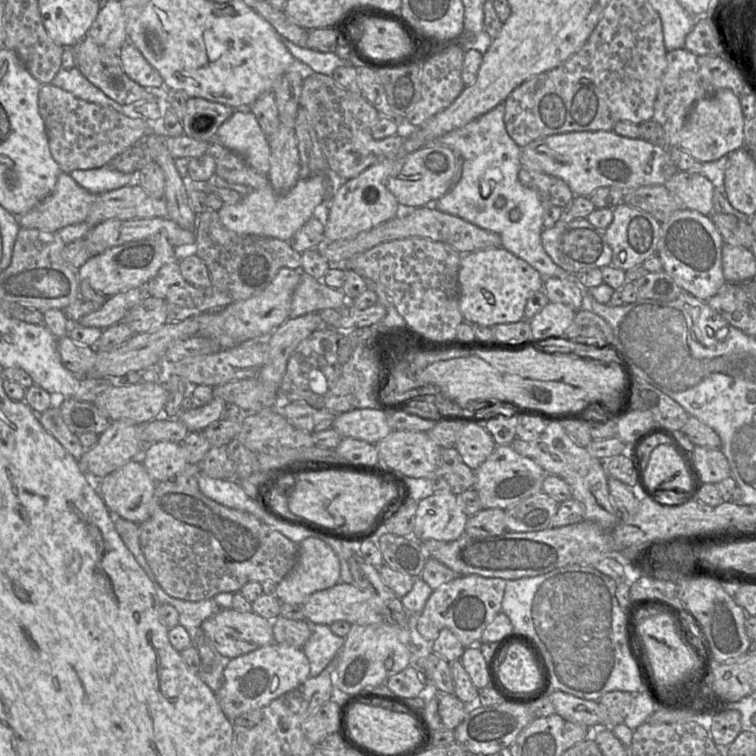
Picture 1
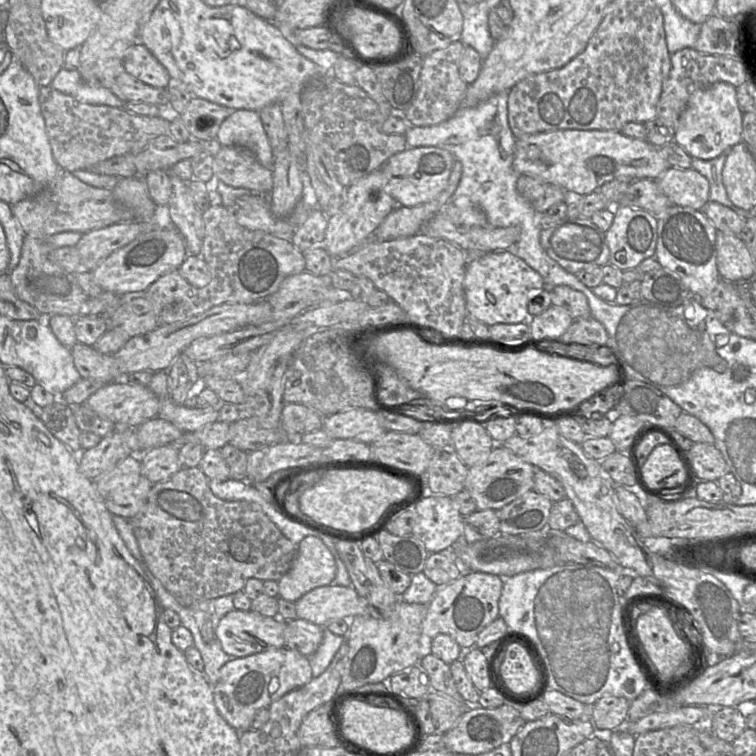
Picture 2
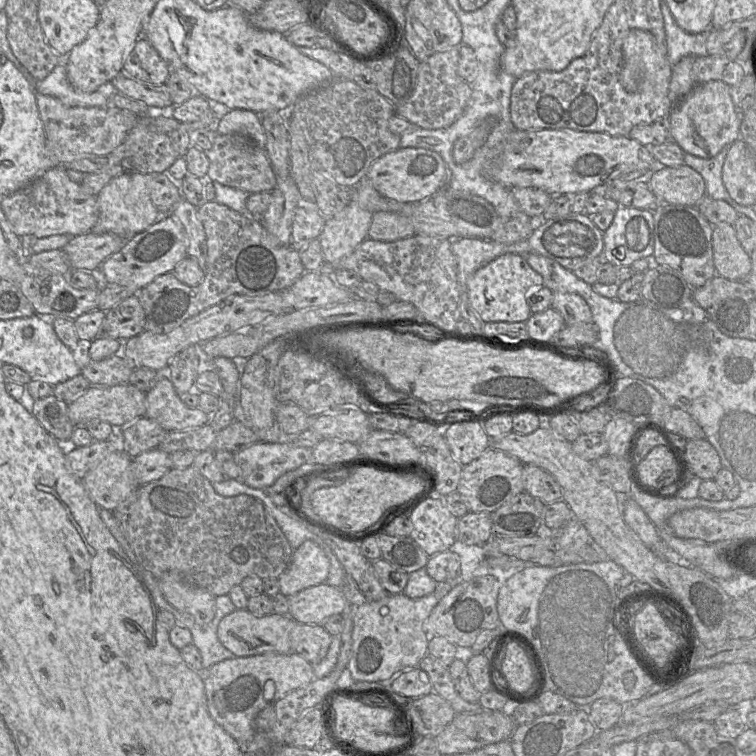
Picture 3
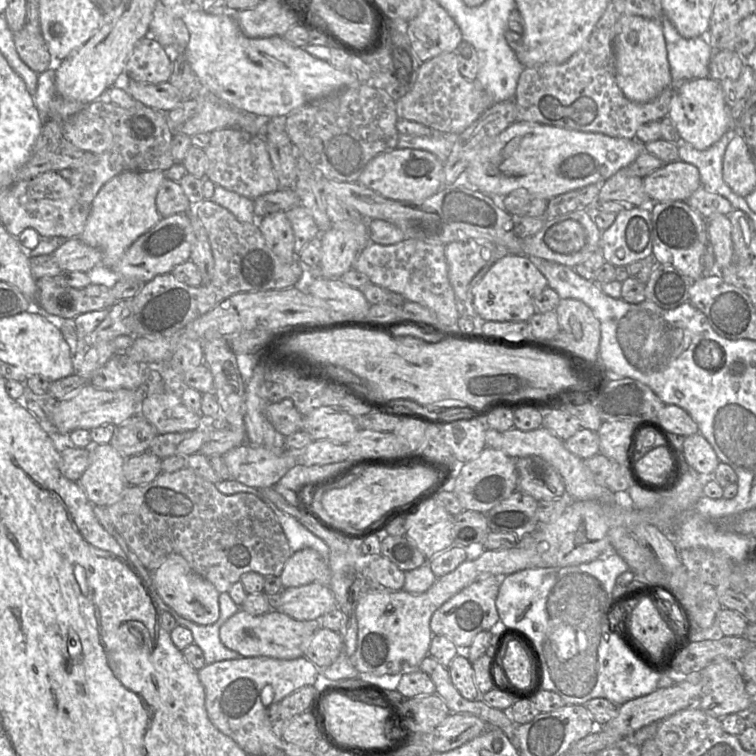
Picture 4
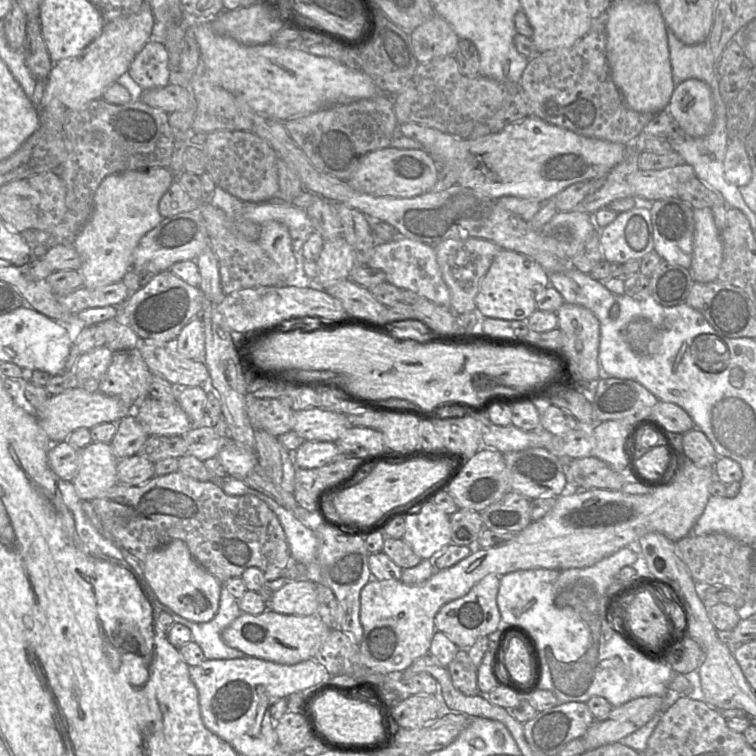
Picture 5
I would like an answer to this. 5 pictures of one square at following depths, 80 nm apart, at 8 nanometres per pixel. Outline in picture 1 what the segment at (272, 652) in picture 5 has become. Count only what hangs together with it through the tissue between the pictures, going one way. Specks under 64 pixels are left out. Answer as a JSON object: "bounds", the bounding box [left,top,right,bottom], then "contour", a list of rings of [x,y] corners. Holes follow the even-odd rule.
{"bounds":[201,608,272,659],"contour":[[[229,608],[204,620],[201,629],[219,654],[232,659],[272,644],[272,621],[254,612]]]}

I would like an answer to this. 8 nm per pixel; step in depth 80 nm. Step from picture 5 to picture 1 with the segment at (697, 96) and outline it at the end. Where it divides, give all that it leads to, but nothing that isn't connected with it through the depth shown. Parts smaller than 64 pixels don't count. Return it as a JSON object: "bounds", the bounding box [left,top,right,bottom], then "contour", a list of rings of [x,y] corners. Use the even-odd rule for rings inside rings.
{"bounds":[679,89,744,163],"contour":[[[721,89],[714,95],[698,100],[689,112],[679,133],[679,145],[695,160],[706,163],[744,147],[744,115],[740,98],[730,89]]]}

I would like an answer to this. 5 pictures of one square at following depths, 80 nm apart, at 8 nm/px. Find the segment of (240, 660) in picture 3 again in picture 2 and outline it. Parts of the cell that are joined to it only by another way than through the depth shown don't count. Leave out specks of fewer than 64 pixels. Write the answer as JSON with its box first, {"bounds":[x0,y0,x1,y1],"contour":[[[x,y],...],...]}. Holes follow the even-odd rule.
{"bounds":[213,647,313,732],"contour":[[[287,647],[270,649],[226,662],[213,687],[214,702],[228,724],[238,732],[244,732],[251,729],[251,723],[259,709],[267,708],[286,693],[310,682],[313,677],[308,657]],[[273,677],[277,677],[279,687],[275,693],[270,694],[267,686]]]}

